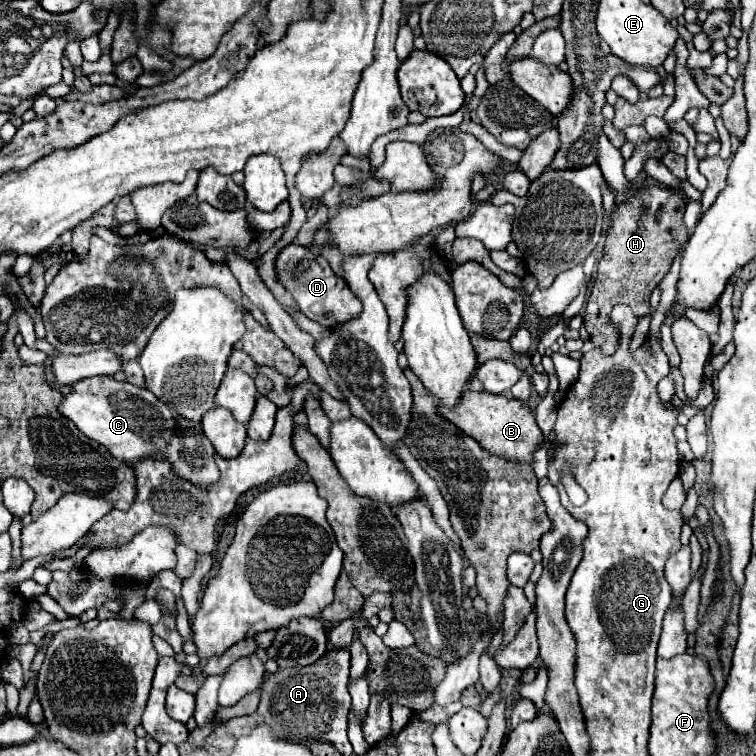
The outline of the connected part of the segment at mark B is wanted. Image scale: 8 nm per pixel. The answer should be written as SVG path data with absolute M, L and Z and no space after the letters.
M463 391L455 407L445 407L437 401L437 411L443 415L443 419L455 423L455 427L459 427L465 435L471 435L487 453L495 453L503 459L531 463L533 451L543 441L541 429L535 423L535 413L523 401L507 399L503 395Z

